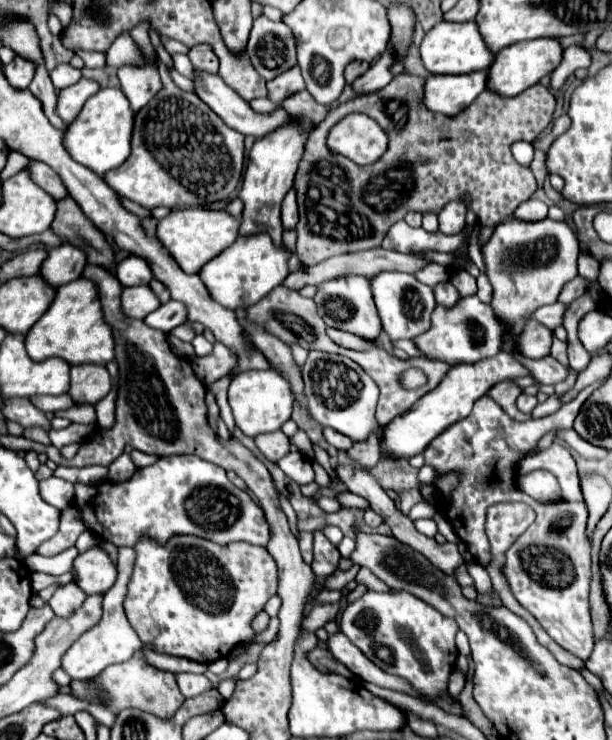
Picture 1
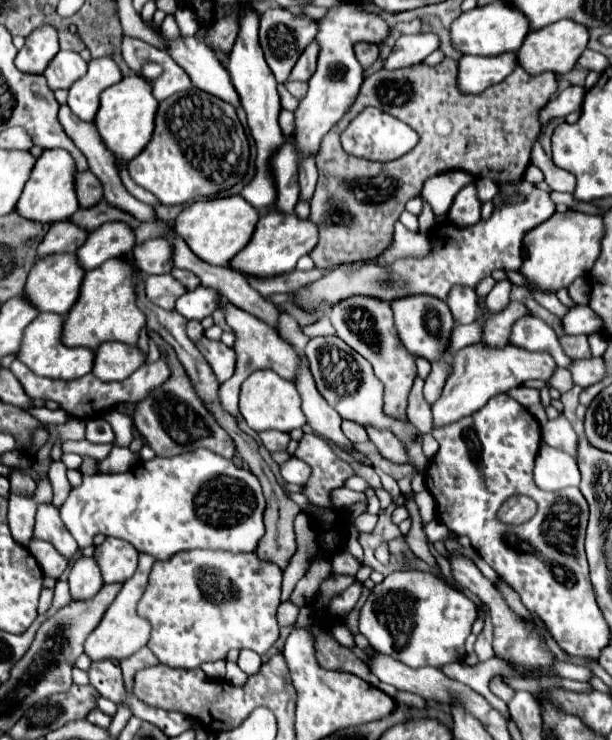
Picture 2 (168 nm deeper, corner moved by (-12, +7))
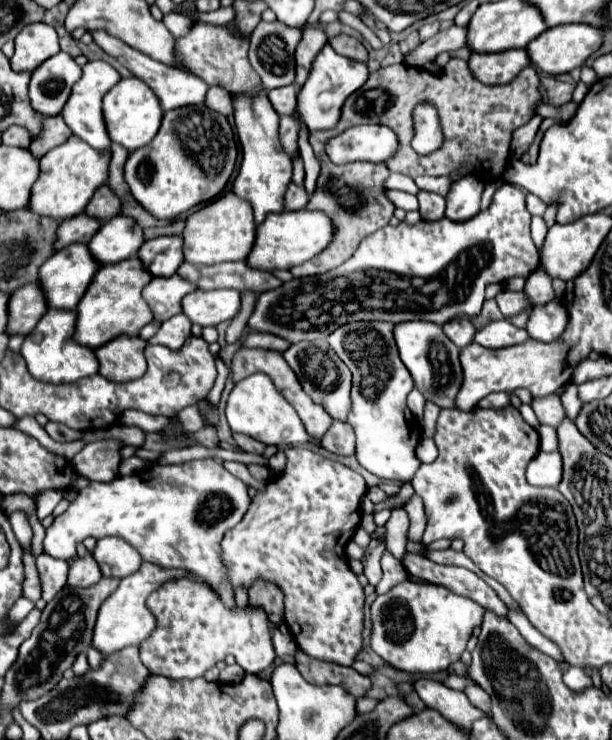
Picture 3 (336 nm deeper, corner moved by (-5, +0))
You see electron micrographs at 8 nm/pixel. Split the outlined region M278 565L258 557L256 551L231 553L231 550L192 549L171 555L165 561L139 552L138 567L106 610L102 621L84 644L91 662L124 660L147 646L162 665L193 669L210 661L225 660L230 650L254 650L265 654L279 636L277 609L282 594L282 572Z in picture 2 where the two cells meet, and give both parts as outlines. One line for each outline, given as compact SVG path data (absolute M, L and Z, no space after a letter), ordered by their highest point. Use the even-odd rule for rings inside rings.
M192 549L185 550L182 553L171 555L165 561L154 561L152 571L149 575L148 585L137 603L138 616L145 618L151 627L151 636L147 647L158 658L162 665L170 666L171 668L193 669L198 668L201 664L210 661L225 660L230 650L254 650L259 655L265 654L275 644L279 636L279 625L277 622L277 609L282 594L282 572L278 565L272 564L271 561L258 557L256 551L250 553L231 553L231 550L209 550L209 549Z
M139 552L136 572L129 580L123 582L120 592L118 592L116 598L106 610L102 621L86 639L84 644L85 654L90 658L91 662L100 662L108 659L121 661L147 646L151 636L151 627L145 618L138 616L137 603L148 585L154 561L157 561L154 556Z

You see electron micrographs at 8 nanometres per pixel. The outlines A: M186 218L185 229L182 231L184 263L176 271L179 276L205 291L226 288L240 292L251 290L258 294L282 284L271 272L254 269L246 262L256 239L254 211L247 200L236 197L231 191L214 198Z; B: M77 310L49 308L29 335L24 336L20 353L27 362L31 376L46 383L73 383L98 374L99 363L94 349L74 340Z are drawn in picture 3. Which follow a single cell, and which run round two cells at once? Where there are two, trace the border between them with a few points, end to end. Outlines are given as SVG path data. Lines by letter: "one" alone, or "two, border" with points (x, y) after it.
A: two, border (245, 260), (223, 261), (211, 264), (184, 262)
B: one

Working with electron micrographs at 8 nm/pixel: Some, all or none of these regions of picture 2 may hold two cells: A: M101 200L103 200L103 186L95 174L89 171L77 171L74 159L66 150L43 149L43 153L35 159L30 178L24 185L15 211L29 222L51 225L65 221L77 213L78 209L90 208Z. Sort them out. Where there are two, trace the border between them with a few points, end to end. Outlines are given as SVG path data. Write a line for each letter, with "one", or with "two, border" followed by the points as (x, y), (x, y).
A: two, border (77, 171), (74, 174), (74, 192), (77, 202), (81, 207)

